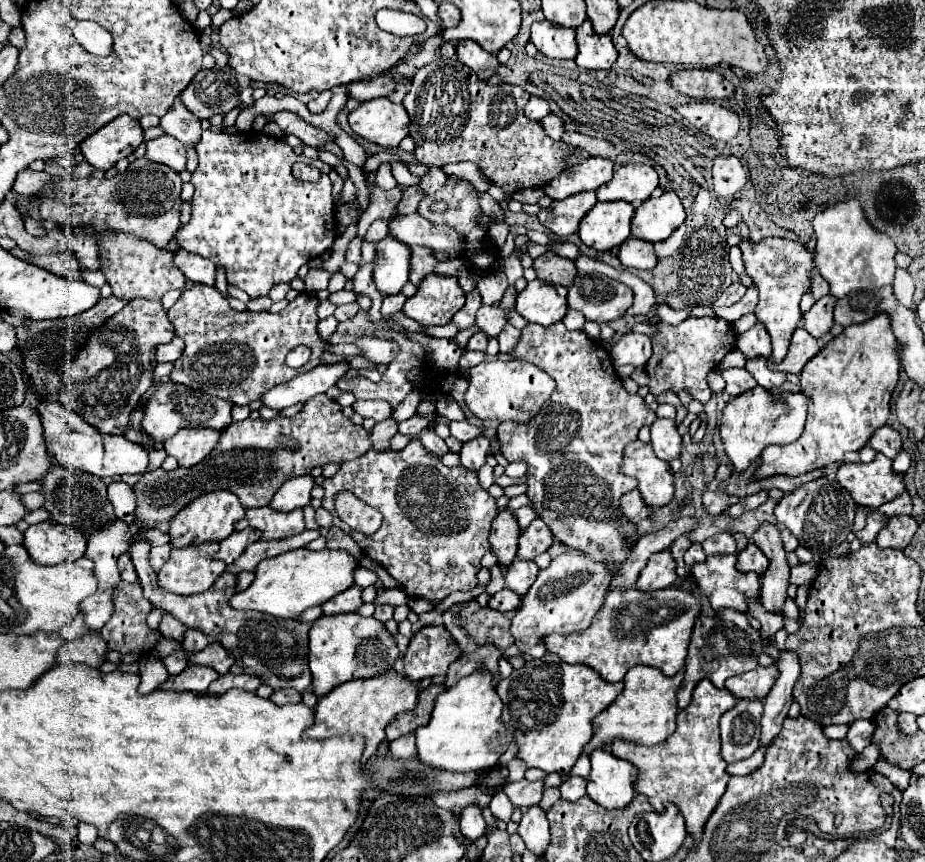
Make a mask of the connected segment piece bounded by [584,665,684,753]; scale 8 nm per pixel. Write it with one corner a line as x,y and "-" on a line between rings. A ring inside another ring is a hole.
636,665
634,669
630,669
624,677
624,691
608,709
604,709
594,719
594,737
586,745
584,753
592,753
600,745
610,745
616,737
636,741
640,745
656,745
666,741
676,729
676,713
678,713
676,691
682,679
684,671
676,673
674,677
666,677
662,675
660,669
646,665
644,667

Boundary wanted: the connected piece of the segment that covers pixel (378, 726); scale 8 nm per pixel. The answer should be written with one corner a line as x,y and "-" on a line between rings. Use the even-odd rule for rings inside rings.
394,669
382,673
380,677
348,681
346,685
338,685
326,697
318,699
316,705
316,721
312,725
312,739
328,739
334,735
364,735
366,749
362,761
368,761
378,745
384,741
386,725
402,711
414,709
418,701
418,681
410,681
408,677
396,673

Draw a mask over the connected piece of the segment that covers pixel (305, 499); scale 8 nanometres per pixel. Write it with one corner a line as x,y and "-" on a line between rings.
310,475
296,477
294,481
286,481
286,485
282,485
282,489
278,489
278,493
274,495
274,501
270,503
270,507
284,513
296,507
306,507
310,505
312,487
314,487
314,479

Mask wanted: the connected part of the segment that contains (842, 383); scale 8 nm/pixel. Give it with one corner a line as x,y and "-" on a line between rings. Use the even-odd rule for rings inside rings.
882,313
862,325
850,325
842,335
834,337
820,353
806,365
800,373
800,389
808,397
808,421
802,437
790,445
778,447
770,445
762,453
762,465
758,467
758,477
786,473
786,475
804,475
814,469
826,467
830,463
840,461
840,451
860,451
872,437
872,433
886,425
890,415
890,397
898,383
898,343
894,341
894,333
890,333
888,317

